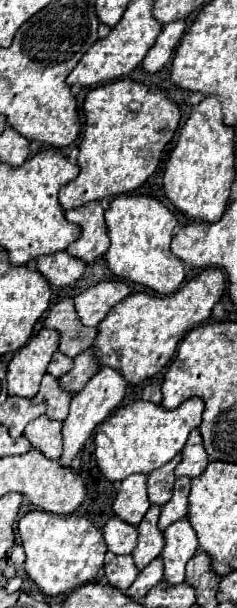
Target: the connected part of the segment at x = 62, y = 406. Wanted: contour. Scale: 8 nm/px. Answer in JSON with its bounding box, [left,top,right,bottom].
[33,374,71,420]

